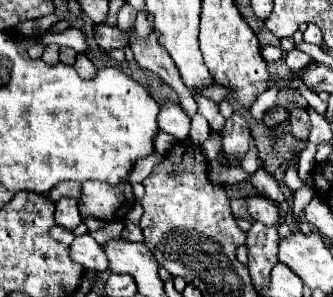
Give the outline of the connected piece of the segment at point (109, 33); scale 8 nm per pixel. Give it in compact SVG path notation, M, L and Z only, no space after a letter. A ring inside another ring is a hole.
M96 24L96 42L102 50L112 50L112 48L124 48L128 46L128 38L124 32L118 28L108 28L106 24Z

